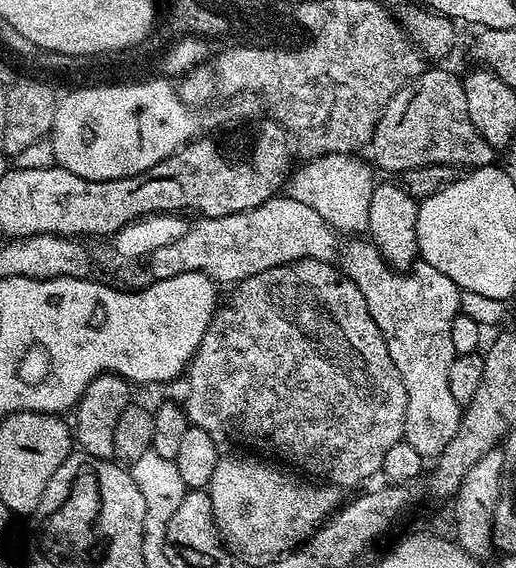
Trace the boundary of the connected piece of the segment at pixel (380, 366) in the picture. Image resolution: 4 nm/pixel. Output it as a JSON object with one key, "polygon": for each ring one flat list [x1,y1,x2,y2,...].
{"polygon":[[303,258,297,262,266,268,266,272,258,272,235,283,233,290,236,291,229,296,228,303,225,306,223,303,212,317,212,322,202,336,202,344,198,344,196,354,188,363,186,409,189,423,202,428,202,432,210,432,217,444,233,442,236,446,253,446,256,450,265,450,266,453,273,454,268,455,273,459,281,458,276,460,289,462,284,464,297,466,292,468,301,475,311,476,324,484,347,488,366,481,371,474,379,475,384,468,386,452,390,452,390,448,394,448,394,444,402,441,404,436,406,388,402,384,398,368,394,368,394,360,390,360,386,340,378,324,374,324,374,316,370,316,370,308,366,308,366,300,362,300,362,292,358,292,355,284,345,278,332,262,320,262,317,258]]}

